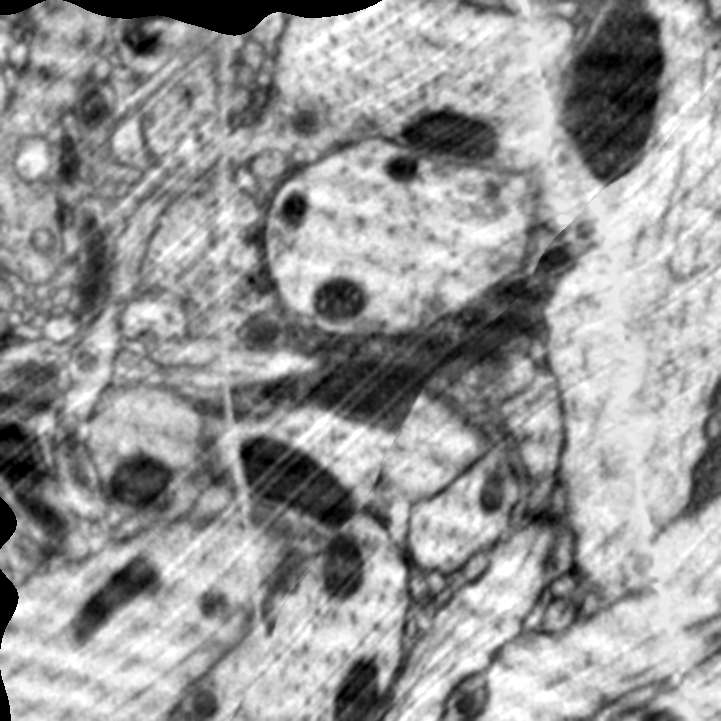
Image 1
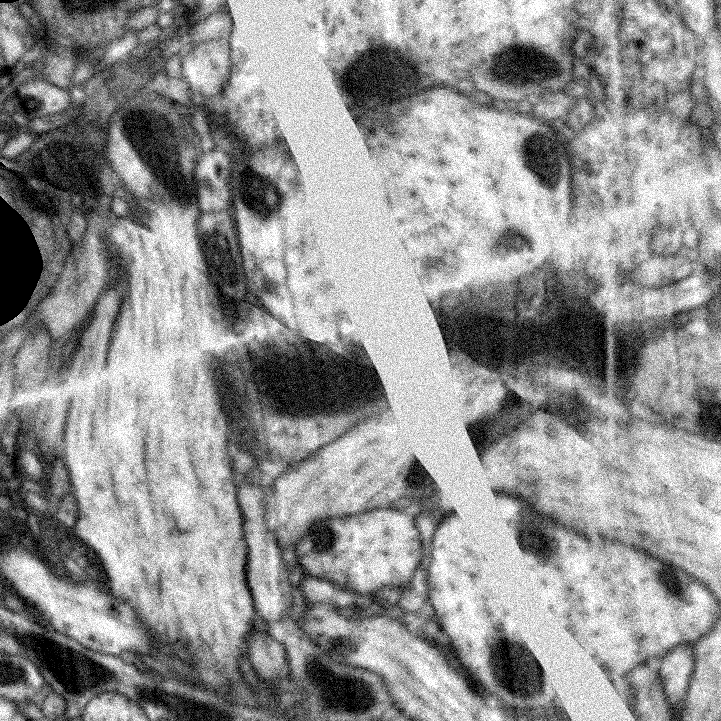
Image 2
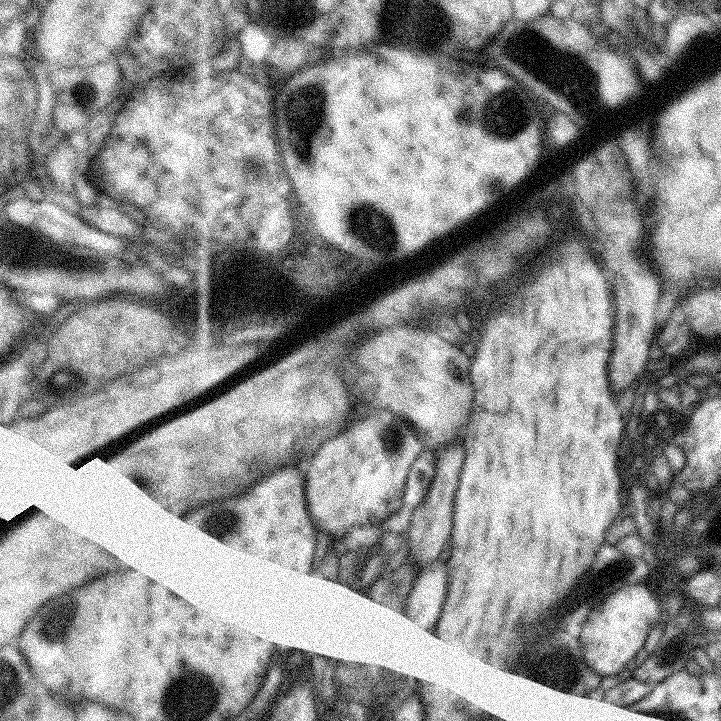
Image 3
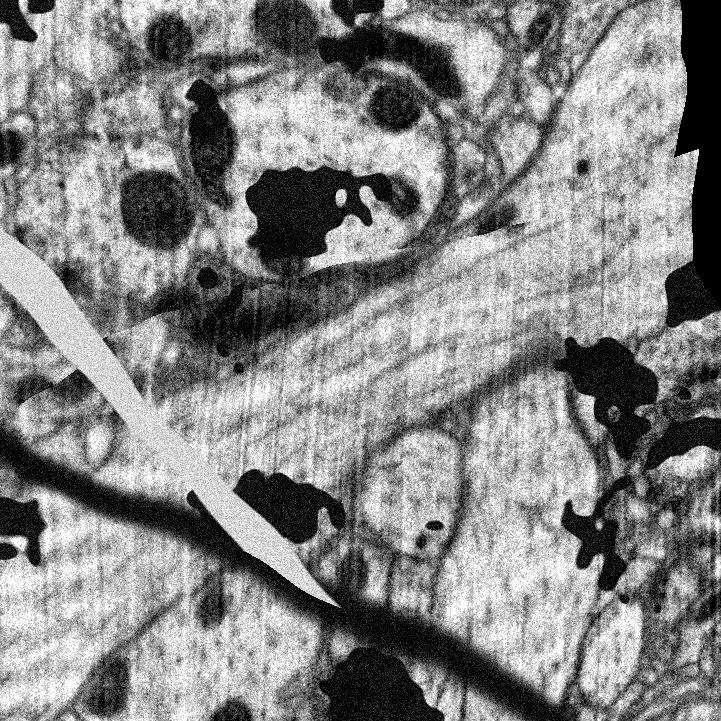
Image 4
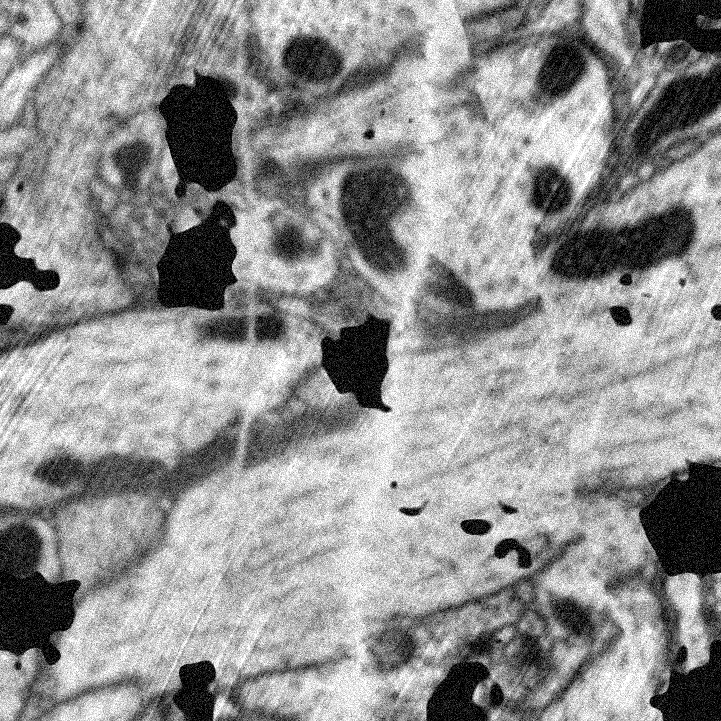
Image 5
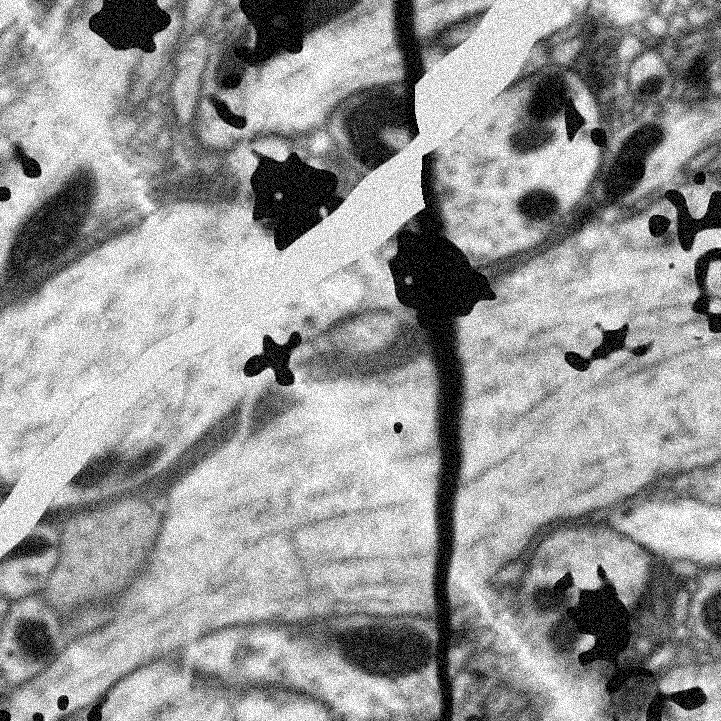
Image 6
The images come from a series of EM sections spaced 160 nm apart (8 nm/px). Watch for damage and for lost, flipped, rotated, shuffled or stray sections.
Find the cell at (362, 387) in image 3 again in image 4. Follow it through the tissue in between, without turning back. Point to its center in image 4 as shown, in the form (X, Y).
(416, 489)

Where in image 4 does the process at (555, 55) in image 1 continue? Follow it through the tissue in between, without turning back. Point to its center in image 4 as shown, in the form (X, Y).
(392, 4)

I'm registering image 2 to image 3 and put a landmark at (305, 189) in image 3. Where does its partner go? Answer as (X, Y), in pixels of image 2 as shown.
(548, 227)

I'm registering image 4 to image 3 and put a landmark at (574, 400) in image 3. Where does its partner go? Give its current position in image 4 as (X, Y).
(552, 431)

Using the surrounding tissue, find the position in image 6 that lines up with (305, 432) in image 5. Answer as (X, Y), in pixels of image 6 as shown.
(308, 363)

